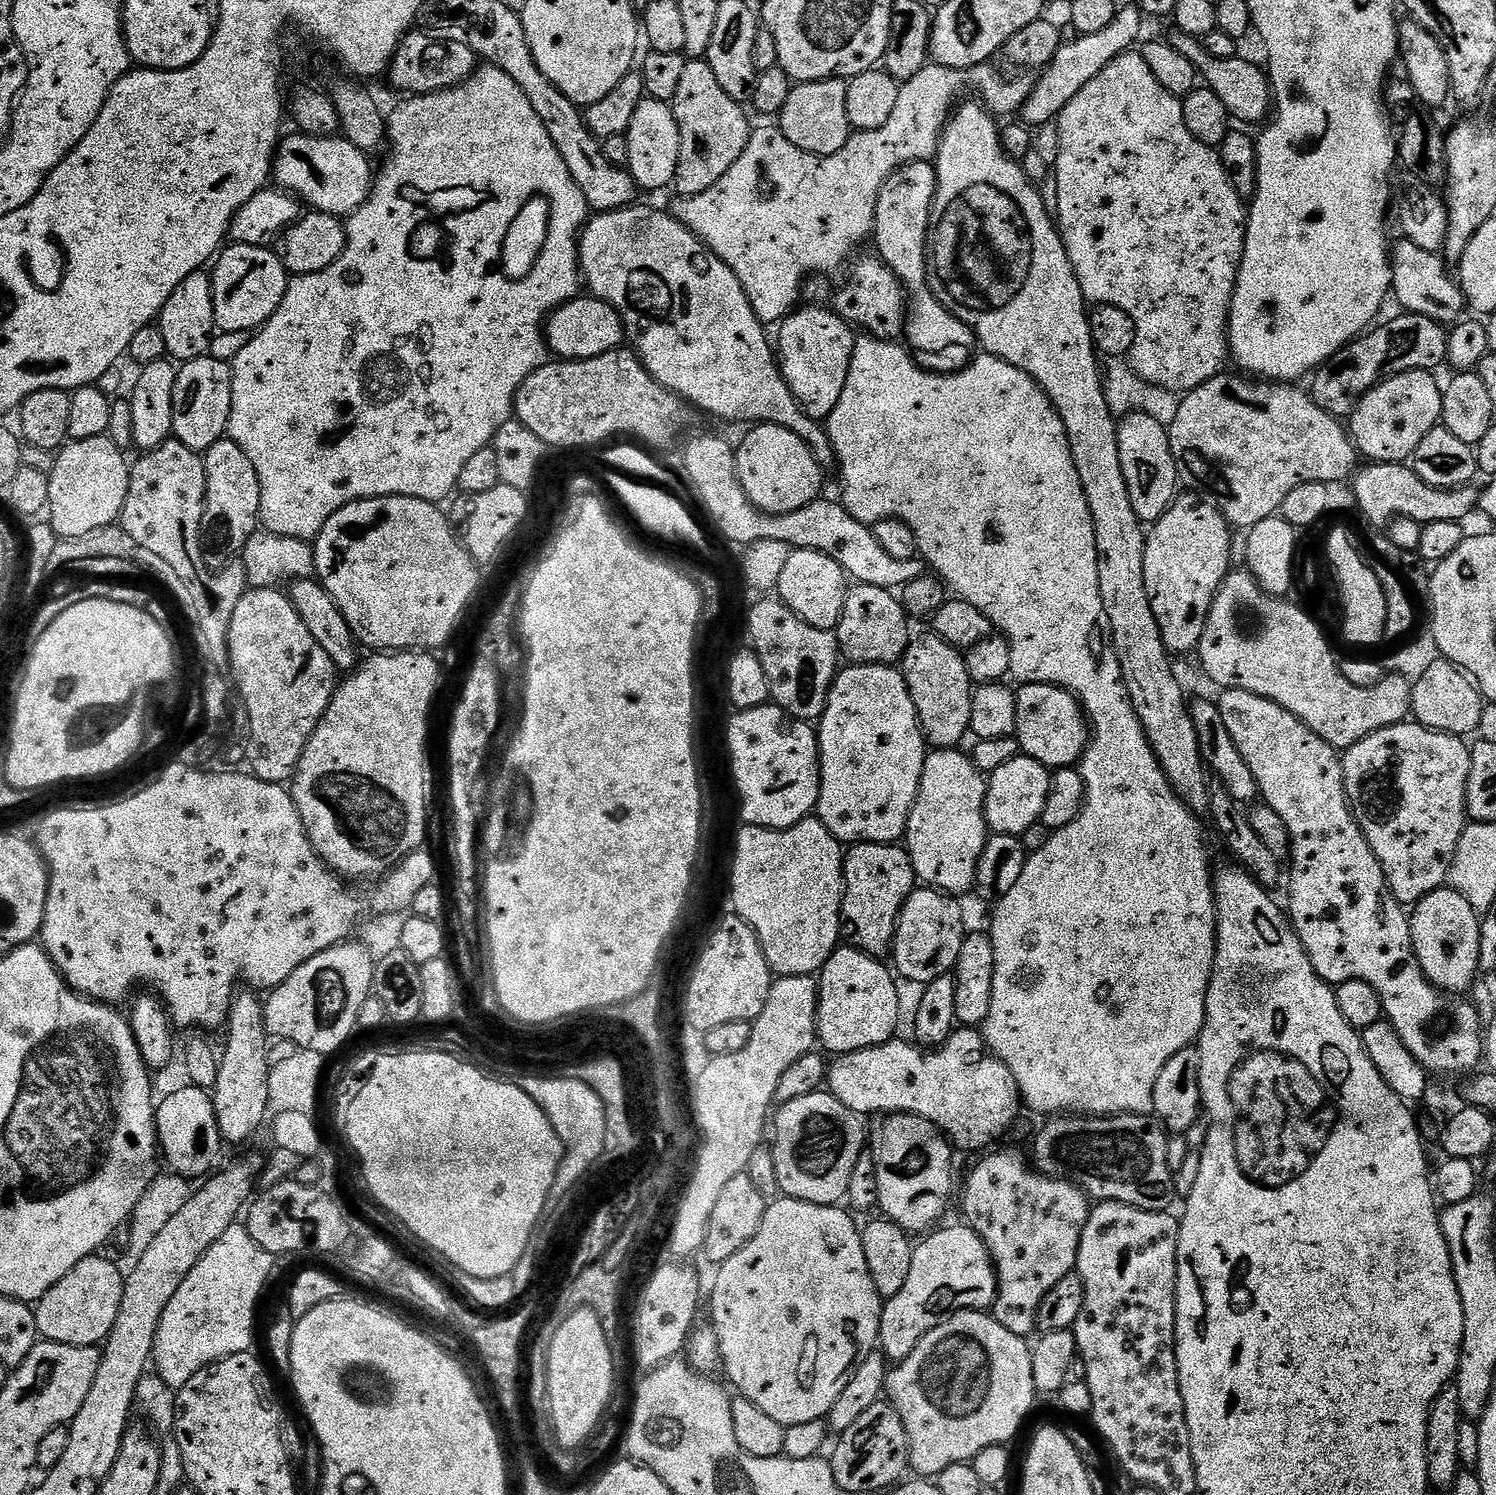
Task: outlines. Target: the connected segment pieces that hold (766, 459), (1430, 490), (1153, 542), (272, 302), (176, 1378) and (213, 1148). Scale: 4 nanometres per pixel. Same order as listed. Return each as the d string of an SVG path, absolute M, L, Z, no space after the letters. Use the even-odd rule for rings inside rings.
M758 424L745 432L744 441L736 448L736 473L755 508L784 516L817 500L822 469L798 434L777 424Z
M1404 462L1398 464L1365 463L1355 473L1351 484L1361 514L1370 523L1381 524L1381 526L1391 524L1397 516L1410 518L1422 526L1430 522L1454 522L1455 520L1464 522L1467 521L1467 516L1472 511L1475 513L1478 508L1478 492L1475 487L1435 488L1427 484L1412 467Z
M1196 494L1177 495L1162 518L1147 529L1144 542L1144 573L1150 610L1154 610L1162 642L1172 654L1195 653L1199 649L1210 606L1220 583L1228 577L1228 563L1232 560L1233 533L1228 521L1215 503L1200 499L1204 498Z
M229 243L219 253L215 264L216 269L211 269L210 275L214 318L220 332L258 330L274 314L274 310L282 306L290 277L279 255L271 247Z
M240 1222L232 1224L202 1254L198 1266L186 1274L186 1282L170 1298L170 1306L162 1310L162 1322L158 1322L151 1367L166 1386L182 1389L202 1369L253 1347L256 1303L264 1288L269 1287L268 1275L273 1263L274 1256L260 1248Z
M183 1087L170 1093L164 1101L159 1101L156 1110L158 1148L162 1153L163 1163L165 1160L175 1175L204 1178L217 1167L216 1159L220 1156L220 1148L222 1149L220 1131L216 1125L211 1095L202 1088Z

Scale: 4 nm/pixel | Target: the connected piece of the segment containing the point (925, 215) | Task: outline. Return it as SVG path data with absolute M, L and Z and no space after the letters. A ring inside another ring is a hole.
M927 160L904 164L876 200L875 251L903 282L910 297L903 339L915 361L928 372L961 372L974 359L976 335L928 288L928 223L936 193L936 166Z

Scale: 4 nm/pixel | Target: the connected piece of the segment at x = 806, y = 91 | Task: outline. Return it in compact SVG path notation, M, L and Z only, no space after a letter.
M843 79L815 80L809 84L797 83L786 98L784 109L778 115L778 127L794 146L810 154L829 156L846 146L850 125L846 114L847 83Z

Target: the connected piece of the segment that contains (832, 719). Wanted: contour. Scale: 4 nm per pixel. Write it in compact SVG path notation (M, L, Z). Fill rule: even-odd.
M853 664L844 666L836 673L836 680L828 695L824 714L818 721L818 739L820 742L820 797L816 803L818 819L830 830L830 834L845 845L853 844L896 844L907 833L908 819L918 794L918 786L924 769L926 741L920 729L920 719L914 710L914 698L910 698L910 690L904 681L903 671L899 667L886 664Z

